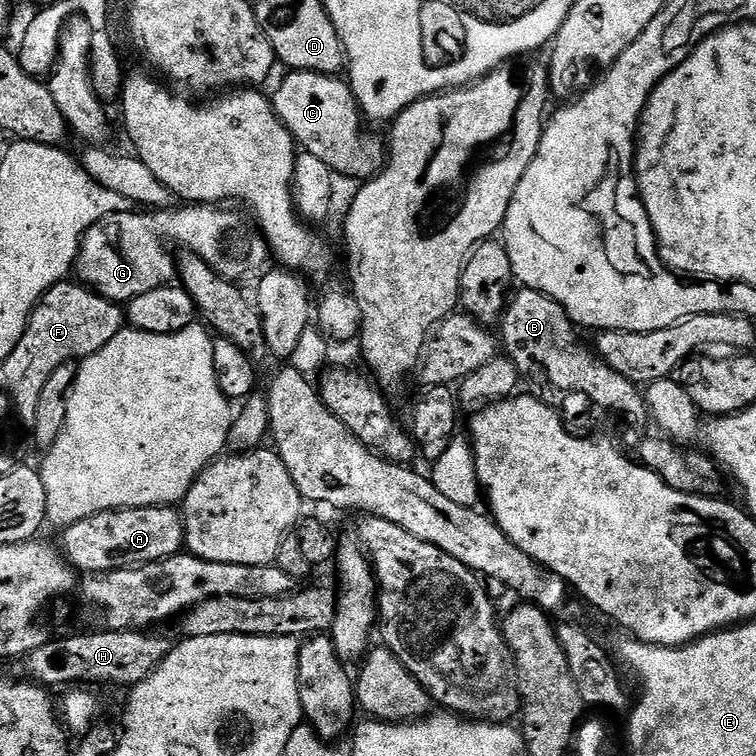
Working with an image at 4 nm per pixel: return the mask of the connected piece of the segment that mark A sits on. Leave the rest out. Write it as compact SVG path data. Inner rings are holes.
M162 504L145 508L102 510L82 518L82 522L74 522L69 528L63 529L61 536L64 537L58 540L58 544L62 555L77 573L112 572L115 568L137 568L139 564L149 564L162 558L180 555L184 548L184 517L175 507Z

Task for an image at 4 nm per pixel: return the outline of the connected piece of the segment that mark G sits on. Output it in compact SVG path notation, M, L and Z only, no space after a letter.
M194 204L176 206L171 210L156 210L150 216L143 216L143 211L115 212L104 216L90 230L86 230L84 240L80 244L80 254L76 258L75 267L80 268L79 279L87 284L97 296L105 296L108 300L127 302L138 298L138 294L146 294L149 290L158 290L173 283L177 275L177 257L168 249L168 240L173 240L184 250L204 259L217 275L233 282L240 282L243 276L251 272L259 273L267 260L270 260L268 241L264 239L255 219L251 215L243 216L235 212L232 206L215 204Z

